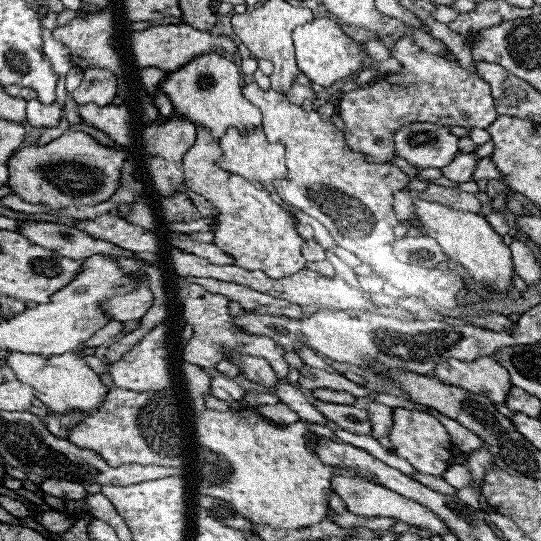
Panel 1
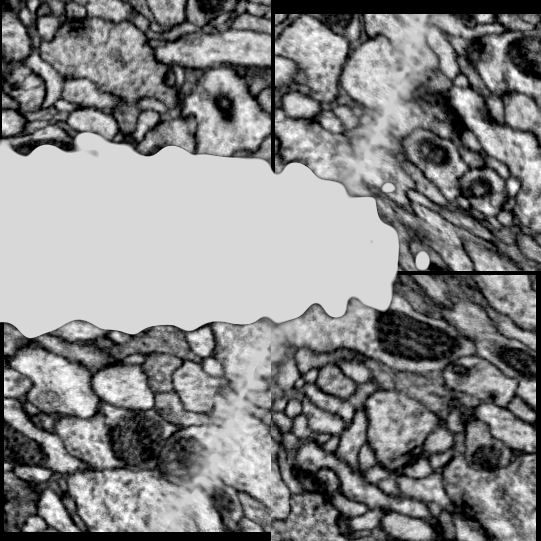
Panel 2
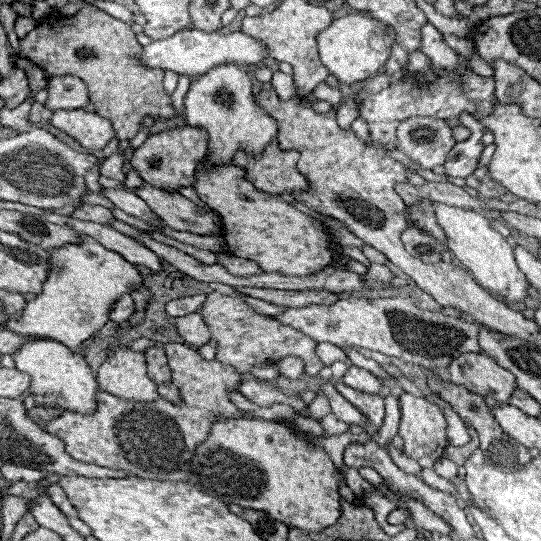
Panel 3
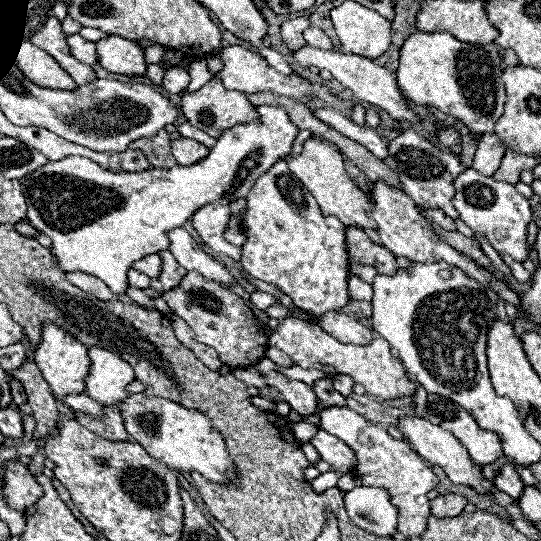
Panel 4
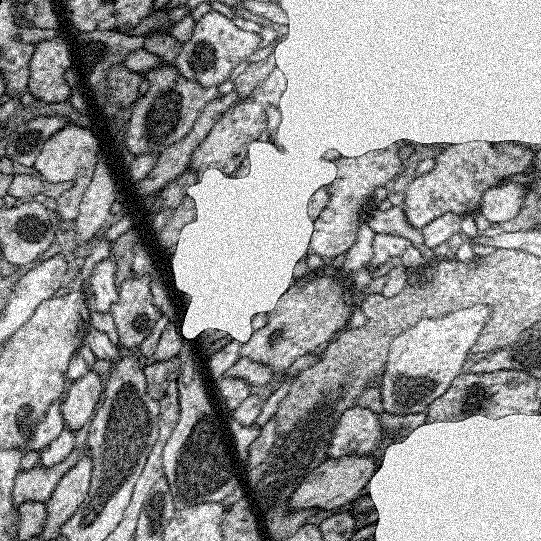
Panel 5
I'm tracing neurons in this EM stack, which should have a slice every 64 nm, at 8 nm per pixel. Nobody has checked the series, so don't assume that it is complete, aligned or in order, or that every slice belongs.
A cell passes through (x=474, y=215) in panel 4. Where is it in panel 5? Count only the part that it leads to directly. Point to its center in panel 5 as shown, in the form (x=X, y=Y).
(x=218, y=42)

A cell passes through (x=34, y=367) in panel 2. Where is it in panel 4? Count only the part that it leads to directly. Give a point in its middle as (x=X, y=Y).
(x=63, y=364)

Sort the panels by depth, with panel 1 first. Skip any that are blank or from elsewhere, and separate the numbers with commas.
1, 3, 2, 5, 4

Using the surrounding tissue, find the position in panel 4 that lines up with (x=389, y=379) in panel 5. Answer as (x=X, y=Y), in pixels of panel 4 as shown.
(x=161, y=403)

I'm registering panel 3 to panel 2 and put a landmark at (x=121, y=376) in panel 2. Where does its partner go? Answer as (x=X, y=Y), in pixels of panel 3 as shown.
(x=122, y=368)

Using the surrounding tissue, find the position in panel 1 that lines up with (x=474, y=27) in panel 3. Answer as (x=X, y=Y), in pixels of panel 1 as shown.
(x=466, y=33)

